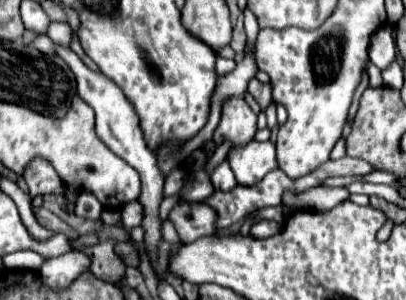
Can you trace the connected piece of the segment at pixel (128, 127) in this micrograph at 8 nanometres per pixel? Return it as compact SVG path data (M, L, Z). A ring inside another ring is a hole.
M56 46L58 56L64 58L64 62L70 66L70 70L74 70L76 74L76 82L78 82L78 94L82 100L86 100L94 112L96 112L96 134L98 138L120 158L124 158L132 168L136 168L140 172L142 178L142 194L138 198L138 202L144 208L144 218L142 218L142 228L144 228L144 244L148 256L152 259L152 266L156 268L156 258L158 258L158 244L162 242L162 218L158 214L160 202L164 200L164 180L166 176L162 174L162 170L158 168L158 160L154 156L152 150L146 148L146 142L142 138L142 130L138 126L138 116L132 112L126 96L122 94L122 90L104 74L96 74L92 70L88 70L84 66L84 62L70 50L70 48L62 48Z

